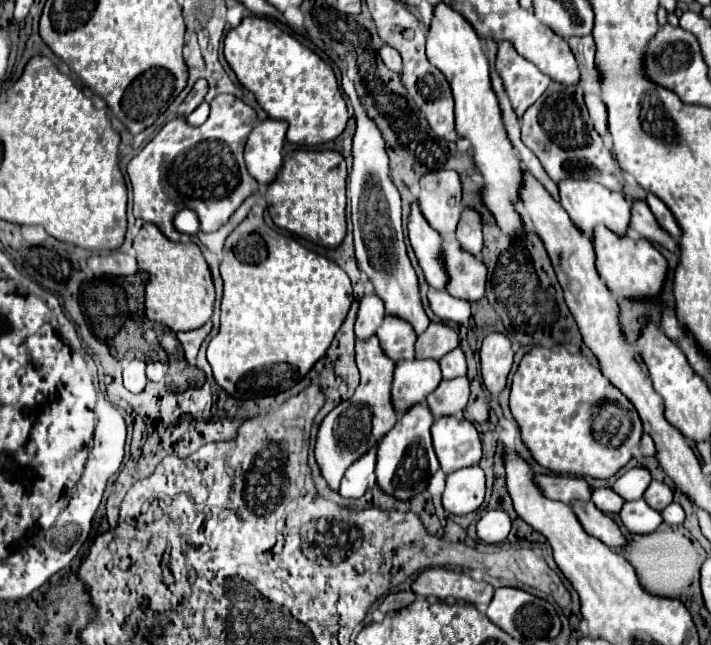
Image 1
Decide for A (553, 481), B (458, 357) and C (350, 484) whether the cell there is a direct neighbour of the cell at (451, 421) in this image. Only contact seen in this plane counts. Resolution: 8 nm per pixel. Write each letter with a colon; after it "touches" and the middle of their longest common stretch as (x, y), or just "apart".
A: apart
B: apart
C: apart

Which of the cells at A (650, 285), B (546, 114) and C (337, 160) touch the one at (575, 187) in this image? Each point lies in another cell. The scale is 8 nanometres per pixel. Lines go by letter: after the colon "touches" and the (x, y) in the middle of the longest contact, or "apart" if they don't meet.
A: touches (609, 229)
B: touches (593, 181)
C: apart

